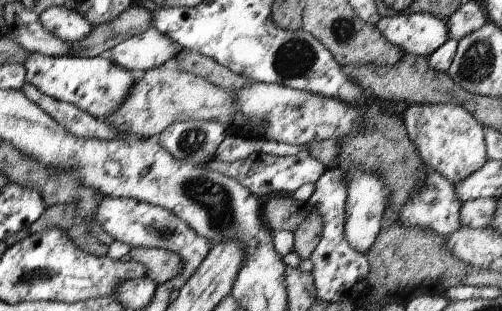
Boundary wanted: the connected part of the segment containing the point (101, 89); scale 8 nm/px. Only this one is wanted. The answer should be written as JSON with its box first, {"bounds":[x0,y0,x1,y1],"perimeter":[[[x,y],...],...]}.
{"bounds":[20,52,138,120],"perimeter":[[[21,52],[20,60],[26,69],[27,83],[57,101],[75,105],[77,109],[85,111],[95,119],[104,120],[117,111],[138,78],[137,74],[119,67],[108,54],[92,58],[72,58],[51,57],[37,52],[28,55]]]}

